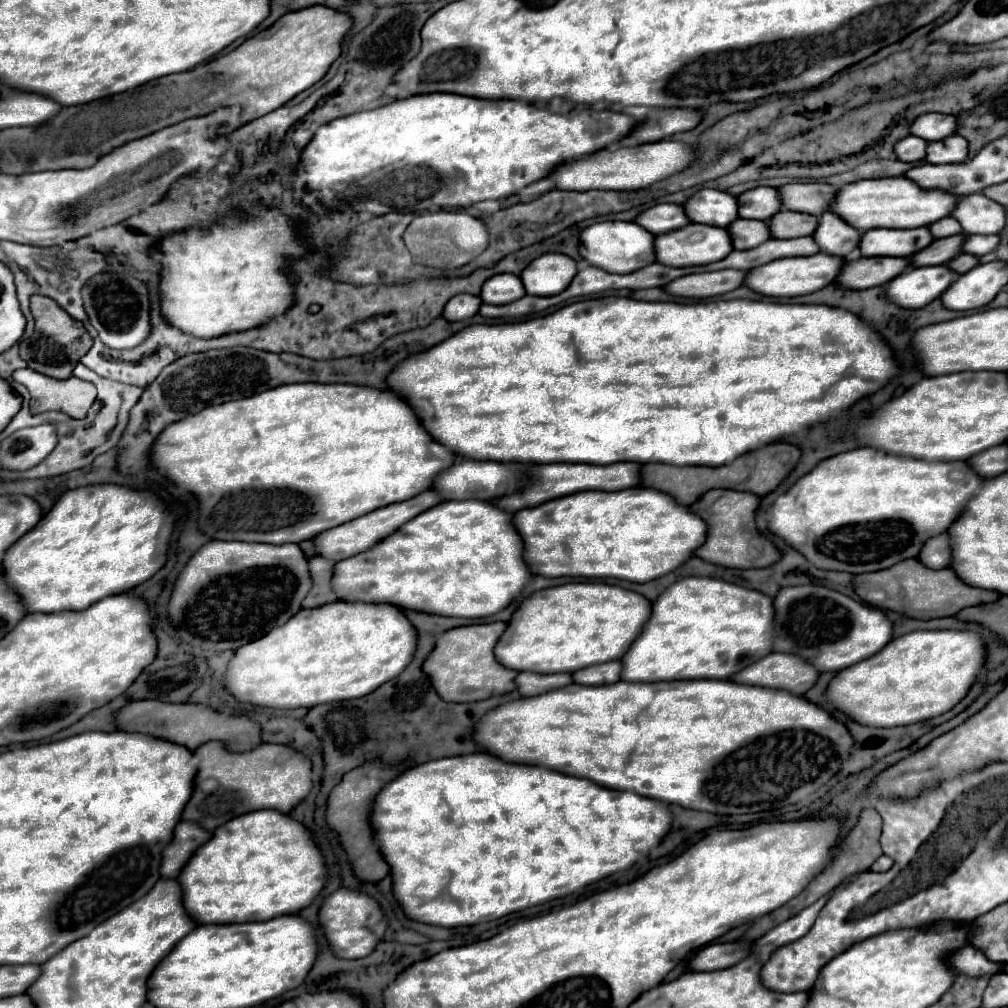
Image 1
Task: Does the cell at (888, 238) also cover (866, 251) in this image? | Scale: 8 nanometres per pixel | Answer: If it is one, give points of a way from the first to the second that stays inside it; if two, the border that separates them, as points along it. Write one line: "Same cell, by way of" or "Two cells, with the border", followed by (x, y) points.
Same cell, by way of (877, 245)

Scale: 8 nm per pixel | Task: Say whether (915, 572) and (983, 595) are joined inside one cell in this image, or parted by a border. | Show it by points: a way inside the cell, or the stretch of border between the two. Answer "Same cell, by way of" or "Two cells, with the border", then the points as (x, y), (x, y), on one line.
Same cell, by way of (948, 590)

